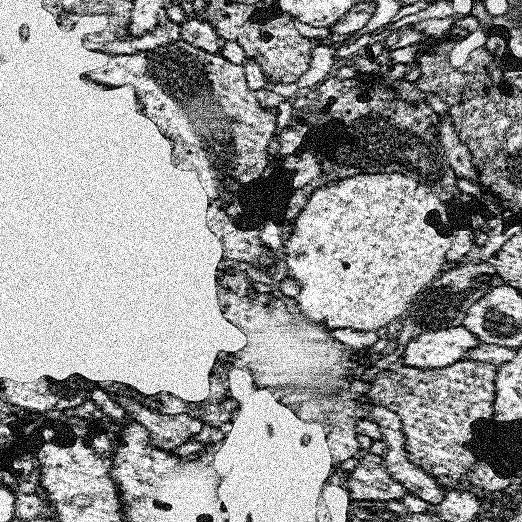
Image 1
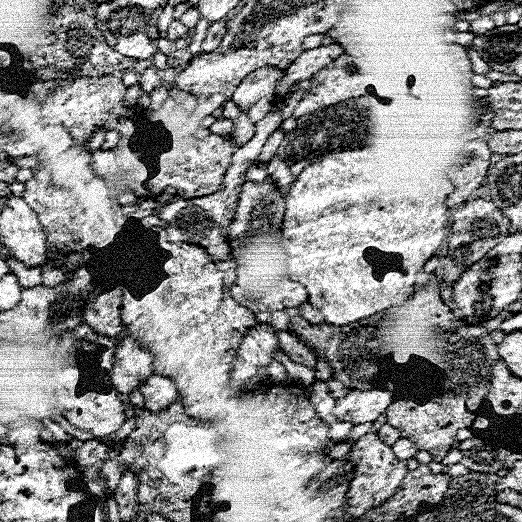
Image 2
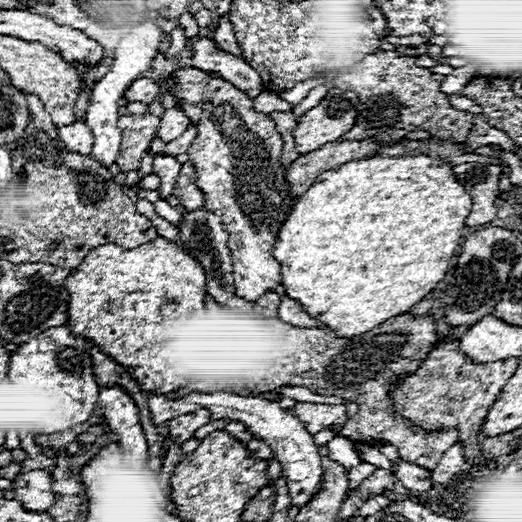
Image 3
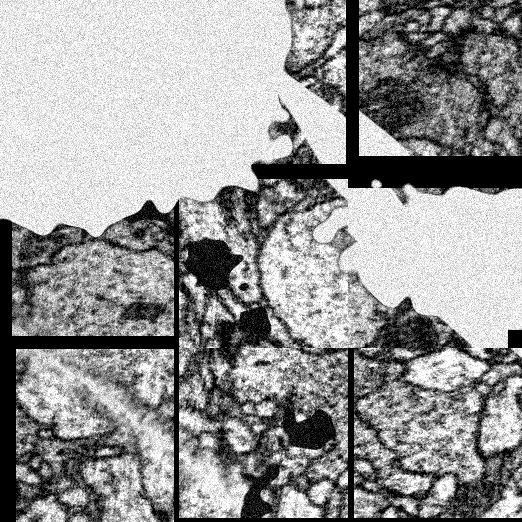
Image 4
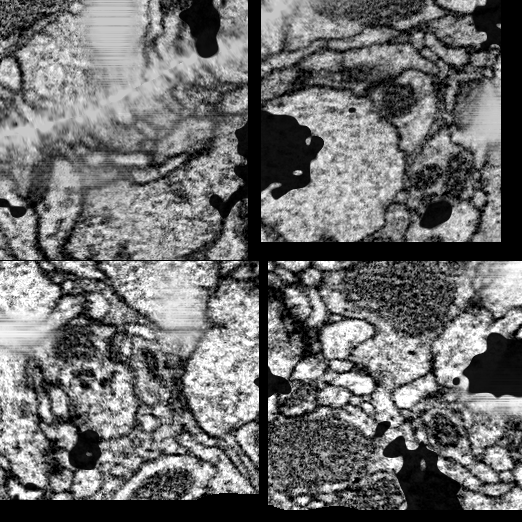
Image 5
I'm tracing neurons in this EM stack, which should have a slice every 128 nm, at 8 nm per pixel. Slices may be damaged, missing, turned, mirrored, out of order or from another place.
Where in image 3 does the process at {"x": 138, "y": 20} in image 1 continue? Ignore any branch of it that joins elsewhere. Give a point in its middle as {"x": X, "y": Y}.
{"x": 136, "y": 52}

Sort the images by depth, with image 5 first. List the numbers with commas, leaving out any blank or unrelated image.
5, 2, 3, 4, 1

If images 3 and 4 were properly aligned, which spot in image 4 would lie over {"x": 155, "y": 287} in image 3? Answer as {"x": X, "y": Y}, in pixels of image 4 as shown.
{"x": 150, "y": 294}

